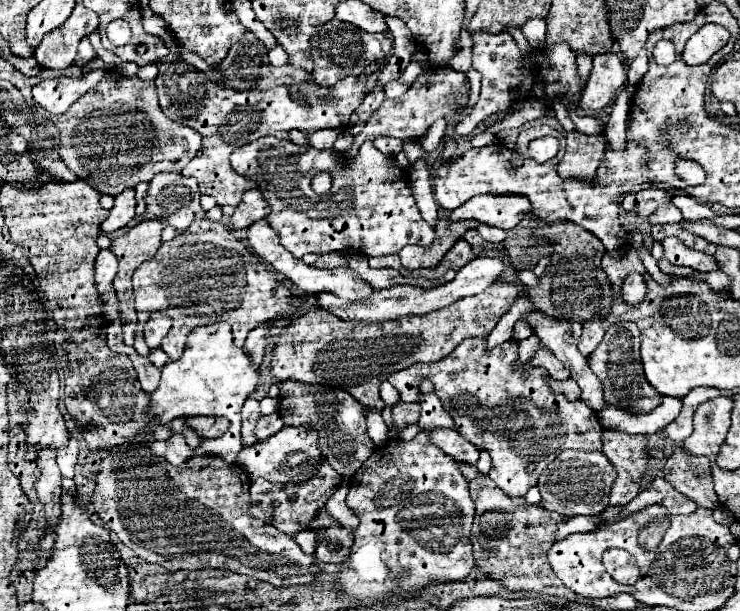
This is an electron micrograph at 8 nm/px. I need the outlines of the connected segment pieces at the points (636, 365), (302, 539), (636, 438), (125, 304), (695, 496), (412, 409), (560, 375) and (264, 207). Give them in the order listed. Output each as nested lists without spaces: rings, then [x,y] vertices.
[[[622,321],[612,325],[594,355],[588,357],[590,369],[596,373],[596,377],[602,381],[604,389],[604,401],[610,407],[618,407],[630,413],[650,413],[662,403],[662,395],[646,383],[642,363],[640,363],[640,331],[636,323]]]
[[[310,529],[302,531],[302,533],[298,533],[298,535],[294,537],[294,541],[300,545],[300,549],[302,549],[304,553],[314,555],[314,549],[316,549],[316,533],[314,533],[314,531],[310,531]]]
[[[606,429],[602,433],[602,453],[610,459],[620,477],[620,485],[612,487],[610,505],[624,507],[640,493],[640,481],[648,469],[648,437]]]
[[[158,219],[142,221],[132,227],[126,235],[114,239],[110,251],[118,257],[118,273],[114,277],[114,289],[120,301],[120,313],[126,315],[132,311],[132,319],[124,319],[124,323],[136,321],[134,313],[134,297],[132,297],[132,275],[140,263],[150,261],[158,247],[162,245],[162,229],[164,223]]]
[[[678,447],[666,461],[664,479],[672,483],[676,491],[690,497],[698,507],[708,507],[708,509],[718,507],[718,497],[712,487],[708,457],[692,457],[690,453]]]
[[[396,403],[392,407],[392,419],[394,419],[394,429],[390,429],[390,437],[396,437],[396,431],[404,429],[410,423],[418,423],[420,419],[420,405],[414,403]]]
[[[538,347],[536,349],[536,353],[534,353],[534,357],[526,363],[526,368],[524,372],[524,376],[528,376],[528,372],[532,367],[544,367],[548,373],[550,373],[550,377],[554,377],[556,381],[566,381],[566,379],[570,379],[570,371],[552,355],[552,351],[550,349],[546,349],[546,347]]]
[[[252,189],[252,191],[246,191],[242,203],[236,207],[234,215],[230,217],[230,227],[246,229],[266,215],[270,215],[270,205],[266,203],[264,195],[258,189]]]

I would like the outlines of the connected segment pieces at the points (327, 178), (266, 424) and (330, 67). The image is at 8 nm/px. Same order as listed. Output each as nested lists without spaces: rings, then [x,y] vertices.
[[[326,171],[318,173],[318,175],[312,179],[312,189],[314,189],[318,195],[328,193],[328,191],[330,191],[330,187],[332,187],[332,175],[330,175],[330,173],[326,173]]]
[[[274,413],[274,415],[268,415],[264,417],[262,421],[258,421],[258,427],[256,427],[256,435],[260,441],[276,435],[280,429],[284,427],[284,421],[280,417],[280,413]]]
[[[338,19],[320,27],[320,33],[310,39],[312,59],[314,59],[314,81],[322,87],[332,87],[336,81],[348,75],[360,75],[368,63],[384,59],[392,49],[392,37],[388,33],[366,33],[350,23]]]

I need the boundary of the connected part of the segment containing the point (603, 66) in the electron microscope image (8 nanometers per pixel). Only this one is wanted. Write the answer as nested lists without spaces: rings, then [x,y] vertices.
[[[616,53],[594,55],[594,65],[582,93],[582,109],[602,109],[612,103],[616,93],[626,83],[626,67]]]

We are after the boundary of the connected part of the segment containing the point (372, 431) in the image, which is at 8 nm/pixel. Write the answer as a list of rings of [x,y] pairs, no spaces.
[[[368,411],[366,419],[368,419],[368,435],[370,435],[370,439],[374,439],[374,445],[380,447],[382,443],[388,441],[388,427],[382,419],[382,413]]]

